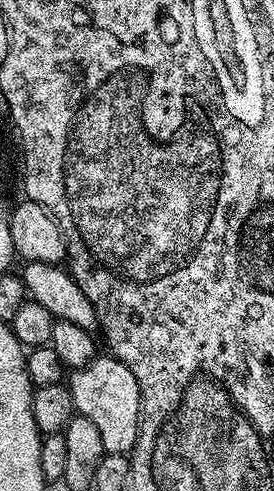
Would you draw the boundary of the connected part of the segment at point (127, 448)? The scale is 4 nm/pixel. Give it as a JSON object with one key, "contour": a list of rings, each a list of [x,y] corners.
{"contour":[[[112,354],[95,355],[83,368],[73,369],[68,376],[68,387],[72,394],[74,411],[88,418],[100,430],[103,453],[120,452],[130,454],[138,443],[138,424],[142,420],[142,395],[136,382],[136,374],[130,372]]]}

